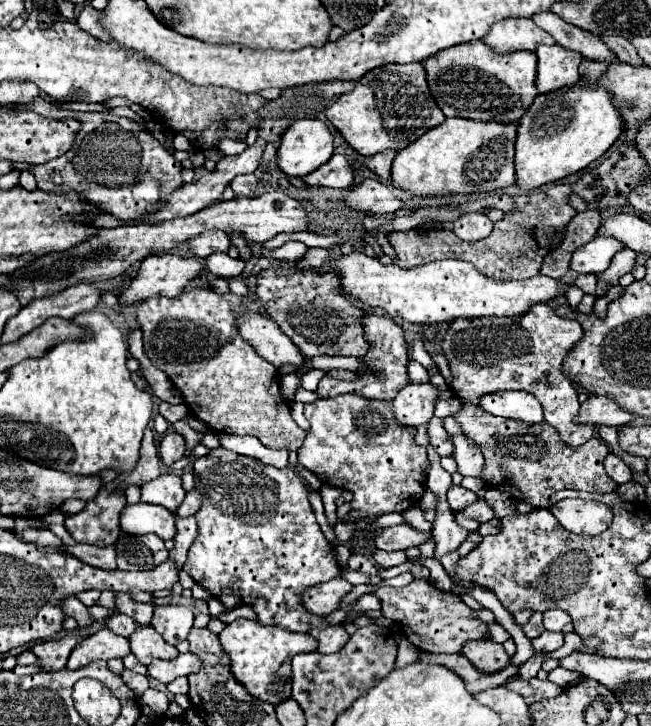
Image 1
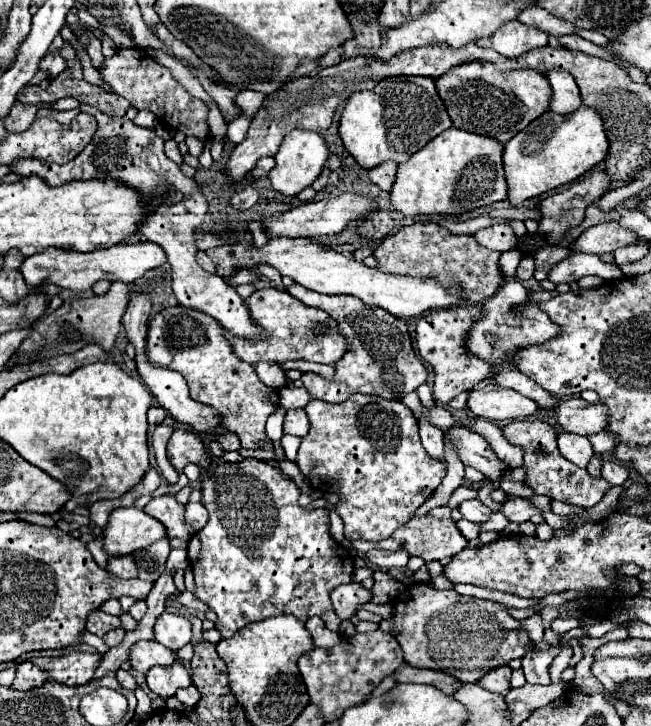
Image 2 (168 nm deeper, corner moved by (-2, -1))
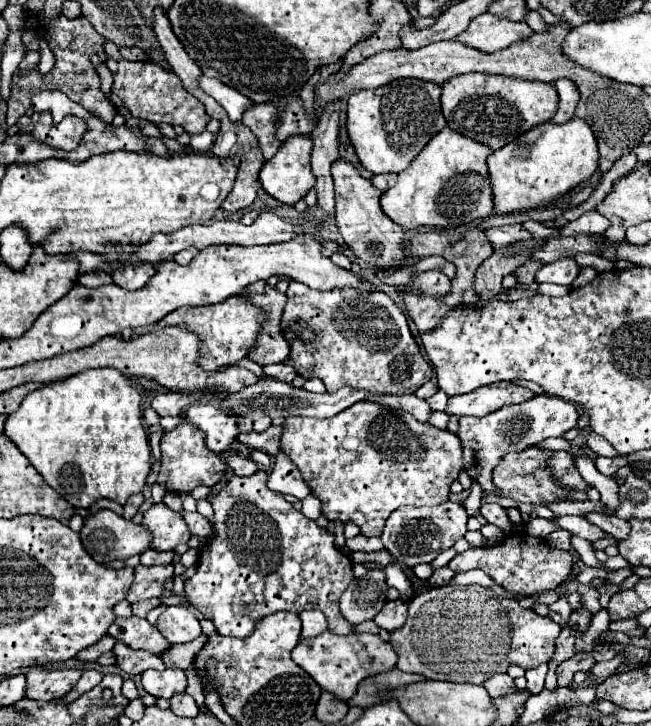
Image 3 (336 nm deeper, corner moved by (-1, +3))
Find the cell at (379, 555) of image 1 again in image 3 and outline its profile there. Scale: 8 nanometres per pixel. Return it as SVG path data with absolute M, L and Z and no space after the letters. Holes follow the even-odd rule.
M361 534L347 540L347 548L349 548L349 552L357 552L357 550L361 550L361 552L381 552L381 550L385 550L381 538L367 538L367 536L361 536Z

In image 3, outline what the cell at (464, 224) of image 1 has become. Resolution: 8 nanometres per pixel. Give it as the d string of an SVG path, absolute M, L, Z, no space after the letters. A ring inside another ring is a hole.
M509 224L509 226L499 226L499 228L489 228L489 230L485 230L485 234L487 234L487 240L491 242L491 246L495 250L513 244L519 238L529 238L531 236L521 224Z

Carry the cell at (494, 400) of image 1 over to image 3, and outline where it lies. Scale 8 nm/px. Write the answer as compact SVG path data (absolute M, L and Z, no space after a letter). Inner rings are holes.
M497 382L497 384L487 384L483 388L477 388L469 394L451 396L445 412L455 416L485 416L503 406L527 402L531 400L531 396L535 394L529 388L511 382Z

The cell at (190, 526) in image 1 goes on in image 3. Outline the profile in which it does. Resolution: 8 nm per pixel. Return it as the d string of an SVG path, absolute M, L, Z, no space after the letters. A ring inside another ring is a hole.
M85 670L83 672L83 676L79 678L79 682L75 684L75 688L69 692L69 698L79 698L81 694L85 694L87 690L91 690L93 686L97 686L99 682L101 682L101 672L97 672L97 670Z

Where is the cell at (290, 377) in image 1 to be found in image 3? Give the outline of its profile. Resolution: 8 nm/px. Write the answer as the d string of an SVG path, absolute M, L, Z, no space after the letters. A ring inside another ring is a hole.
M269 426L267 432L259 434L259 432L249 432L249 434L239 434L237 442L255 450L261 450L265 454L269 454L271 458L277 458L279 454L279 446L281 446L281 434L283 434L283 426Z

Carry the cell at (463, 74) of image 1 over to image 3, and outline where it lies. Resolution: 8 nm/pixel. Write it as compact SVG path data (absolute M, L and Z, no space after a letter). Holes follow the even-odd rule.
M463 74L441 86L441 108L447 126L467 138L491 146L491 150L499 150L519 134L551 120L557 102L557 90L547 82L515 80L495 74Z

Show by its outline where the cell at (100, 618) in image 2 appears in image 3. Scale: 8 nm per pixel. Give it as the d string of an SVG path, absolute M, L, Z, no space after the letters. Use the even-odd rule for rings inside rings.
M137 616L115 618L109 626L109 634L129 644L131 648L151 650L155 654L163 654L171 646L155 626L151 626L145 618L137 618Z

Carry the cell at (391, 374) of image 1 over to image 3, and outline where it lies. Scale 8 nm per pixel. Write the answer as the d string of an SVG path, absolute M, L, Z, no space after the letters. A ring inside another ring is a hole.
M291 280L287 298L281 324L291 342L289 364L303 378L323 380L327 392L351 386L371 394L413 394L421 384L431 380L431 366L409 332L407 316L387 294L351 288L321 292ZM297 320L315 330L315 342L307 344L291 336L289 326Z

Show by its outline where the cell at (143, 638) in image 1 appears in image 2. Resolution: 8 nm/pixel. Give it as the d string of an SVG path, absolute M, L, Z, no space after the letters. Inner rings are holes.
M140 640L130 648L130 664L134 670L146 674L152 666L172 666L176 654L152 640Z

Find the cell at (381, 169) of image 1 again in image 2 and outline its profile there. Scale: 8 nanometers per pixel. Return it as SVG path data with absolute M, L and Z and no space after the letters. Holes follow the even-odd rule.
M384 162L372 170L368 170L370 174L370 180L380 188L380 190L386 190L390 192L392 184L394 184L394 178L396 178L396 164L394 162Z

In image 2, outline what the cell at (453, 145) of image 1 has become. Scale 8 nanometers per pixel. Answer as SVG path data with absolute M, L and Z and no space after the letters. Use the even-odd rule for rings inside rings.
M458 128L444 130L422 150L412 154L408 162L398 166L398 176L390 190L392 208L406 218L430 214L458 216L506 200L508 190L504 182L502 150L504 146L498 140Z

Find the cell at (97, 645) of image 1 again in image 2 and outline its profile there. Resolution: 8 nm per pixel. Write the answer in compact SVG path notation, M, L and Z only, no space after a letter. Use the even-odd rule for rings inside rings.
M72 652L60 658L34 658L32 662L48 672L46 682L64 682L66 686L82 686L86 684L102 654L86 654L86 652Z

